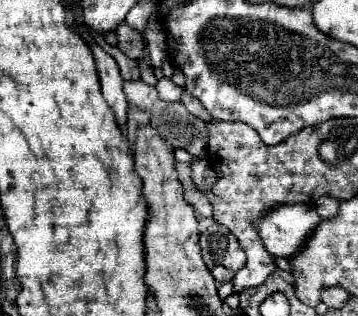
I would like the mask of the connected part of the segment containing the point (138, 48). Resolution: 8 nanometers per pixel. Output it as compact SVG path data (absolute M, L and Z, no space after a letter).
M122 23L116 29L116 37L118 37L118 49L122 53L126 53L130 59L136 61L144 59L144 37L138 29L132 29L130 25Z

